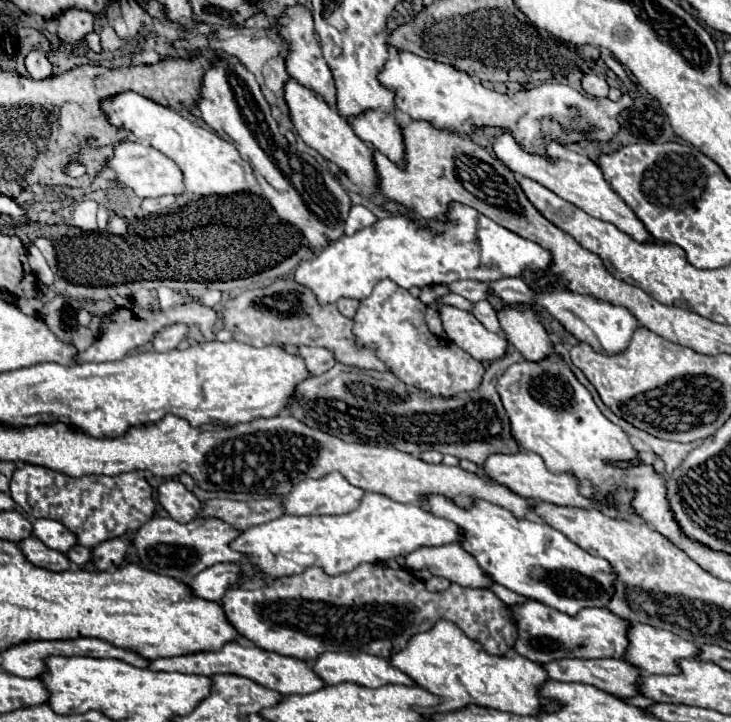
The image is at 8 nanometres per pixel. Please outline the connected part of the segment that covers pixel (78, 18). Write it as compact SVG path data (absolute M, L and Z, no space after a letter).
M66 9L60 15L60 25L58 25L58 35L62 41L68 43L80 43L84 39L86 33L90 33L94 29L94 19L96 15L90 11L82 11L82 9Z

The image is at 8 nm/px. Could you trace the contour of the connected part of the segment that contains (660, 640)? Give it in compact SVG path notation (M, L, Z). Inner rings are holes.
M630 623L628 647L624 651L624 661L638 667L640 673L668 675L680 671L676 659L696 657L700 651L694 643L680 639L664 629L654 629L642 623Z

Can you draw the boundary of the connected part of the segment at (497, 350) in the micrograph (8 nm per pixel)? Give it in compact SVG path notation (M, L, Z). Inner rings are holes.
M440 305L438 315L448 339L460 349L468 351L474 359L494 361L504 357L508 349L506 337L490 333L470 311L462 311L452 305Z

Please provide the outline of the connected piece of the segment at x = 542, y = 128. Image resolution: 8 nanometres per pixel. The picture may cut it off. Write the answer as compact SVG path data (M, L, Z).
M398 51L396 57L388 59L378 73L378 81L382 87L396 93L396 107L412 119L428 119L434 127L458 133L466 133L470 127L496 125L512 131L516 141L524 143L528 151L540 151L544 139L556 139L558 143L568 145L584 139L584 135L592 135L598 141L608 141L618 131L618 113L632 107L628 93L618 101L610 101L608 97L594 99L560 83L542 83L514 95L496 93L494 89L472 81L466 73L456 71L452 65L424 59L410 51Z

